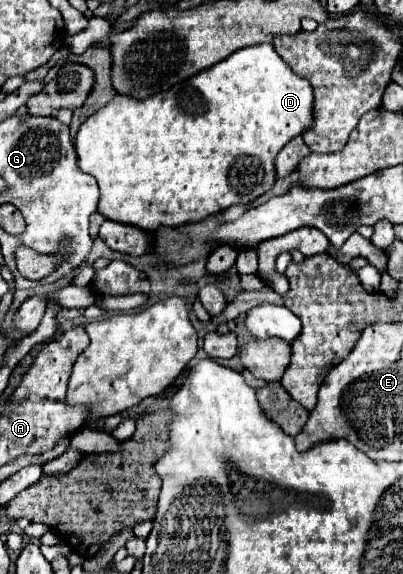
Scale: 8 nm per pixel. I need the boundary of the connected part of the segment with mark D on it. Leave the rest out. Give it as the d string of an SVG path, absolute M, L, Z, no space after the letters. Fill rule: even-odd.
M255 44L255 46L237 50L235 54L221 60L219 64L173 86L169 92L155 94L147 100L135 100L129 96L115 94L115 98L107 106L99 108L95 114L91 114L81 124L77 138L75 138L75 148L77 148L77 156L79 156L79 168L83 172L91 174L99 184L101 198L99 198L97 210L107 220L137 226L147 232L155 232L161 226L183 226L185 222L201 222L203 218L209 218L211 214L219 214L221 210L227 210L229 206L249 204L255 198L259 198L261 194L265 194L267 190L271 190L275 184L275 178L277 178L275 156L291 138L301 136L311 126L313 126L313 88L311 88L311 84L305 78L297 76L293 70L289 70L289 66L279 58L279 54L275 52L275 48L271 44Z

